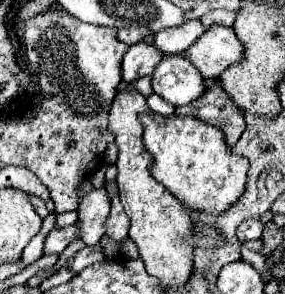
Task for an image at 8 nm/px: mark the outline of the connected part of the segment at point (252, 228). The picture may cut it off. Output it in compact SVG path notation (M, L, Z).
M248 218L240 228L238 228L238 238L240 242L246 242L246 240L258 240L262 236L262 230L264 230L264 220L262 218Z

